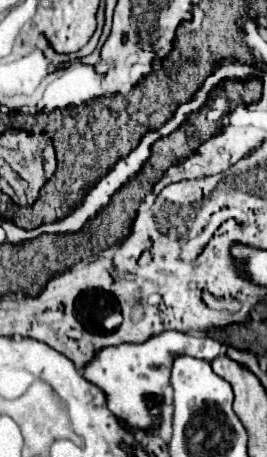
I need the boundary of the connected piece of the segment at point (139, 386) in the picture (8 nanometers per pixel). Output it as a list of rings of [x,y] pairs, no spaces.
[[[162,332],[140,344],[118,344],[102,348],[84,366],[82,376],[106,394],[108,410],[126,420],[134,428],[150,430],[160,422],[160,402],[164,386],[170,382],[170,368],[176,356],[188,354],[202,360],[214,360],[220,354],[220,342],[214,338],[198,338],[184,332]]]

